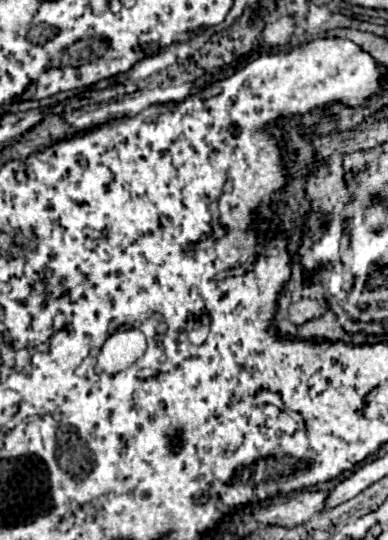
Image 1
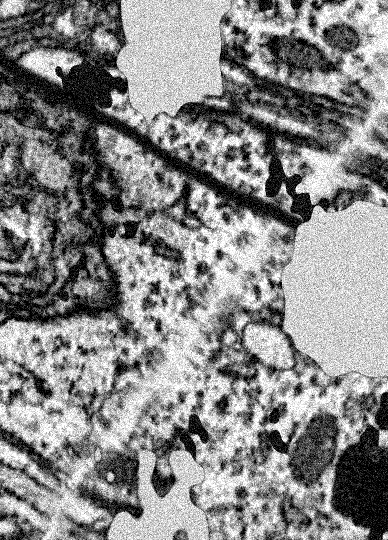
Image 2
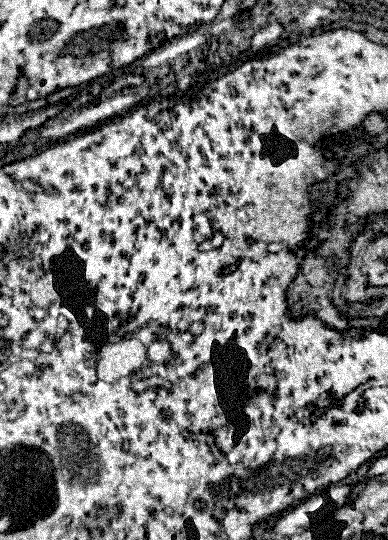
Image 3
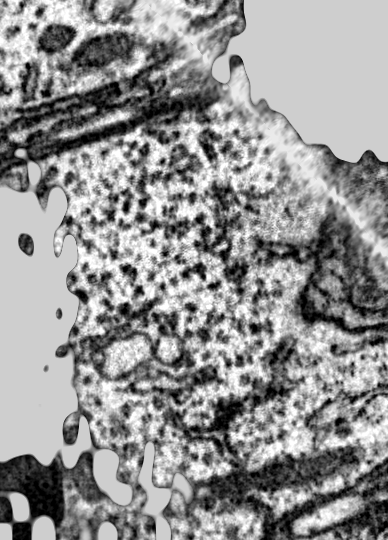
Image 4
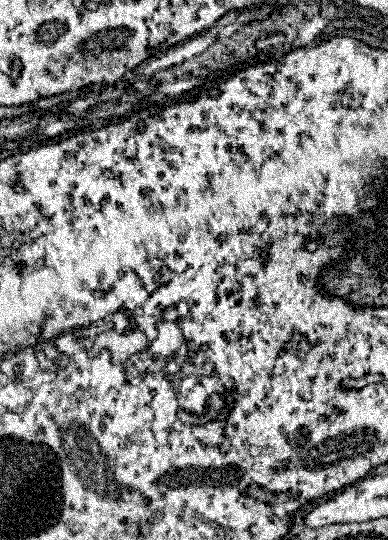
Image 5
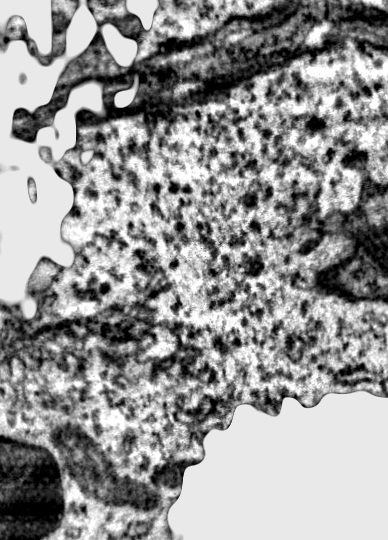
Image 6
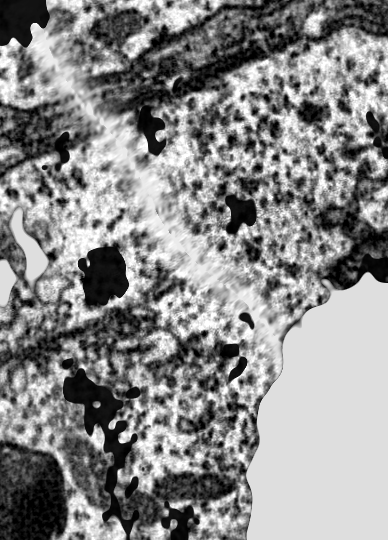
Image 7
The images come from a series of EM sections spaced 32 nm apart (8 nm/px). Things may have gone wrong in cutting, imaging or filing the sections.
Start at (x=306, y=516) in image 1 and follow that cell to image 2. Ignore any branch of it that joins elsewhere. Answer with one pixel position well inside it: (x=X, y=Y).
(x=91, y=515)

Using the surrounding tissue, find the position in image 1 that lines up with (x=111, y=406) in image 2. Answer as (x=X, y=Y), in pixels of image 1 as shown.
(x=286, y=419)

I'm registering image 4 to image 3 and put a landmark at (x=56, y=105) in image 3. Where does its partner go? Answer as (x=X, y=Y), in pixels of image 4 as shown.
(x=65, y=111)

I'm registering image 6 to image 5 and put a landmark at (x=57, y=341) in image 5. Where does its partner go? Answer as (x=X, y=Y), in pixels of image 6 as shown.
(x=41, y=341)

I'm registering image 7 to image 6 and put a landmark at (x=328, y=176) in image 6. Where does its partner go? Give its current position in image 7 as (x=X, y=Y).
(x=322, y=168)

